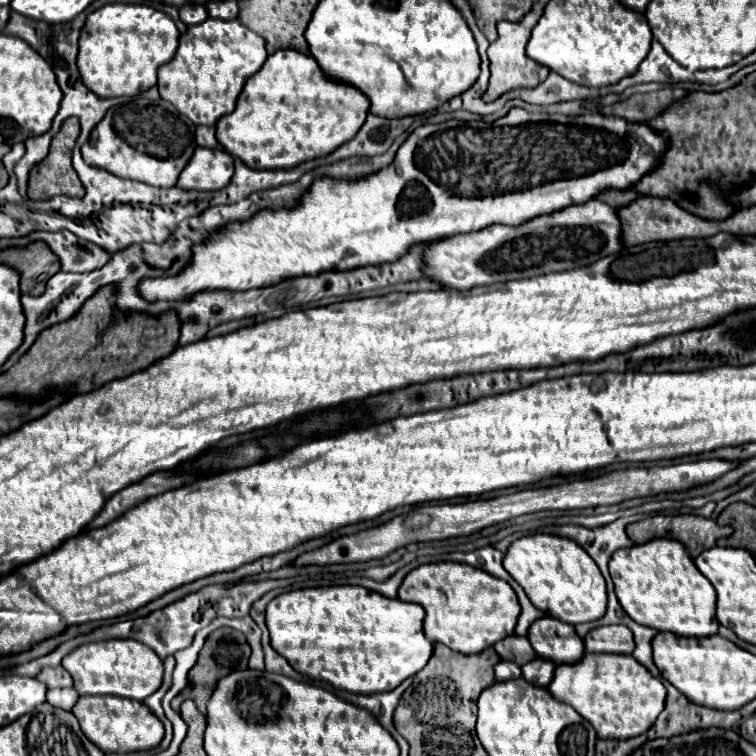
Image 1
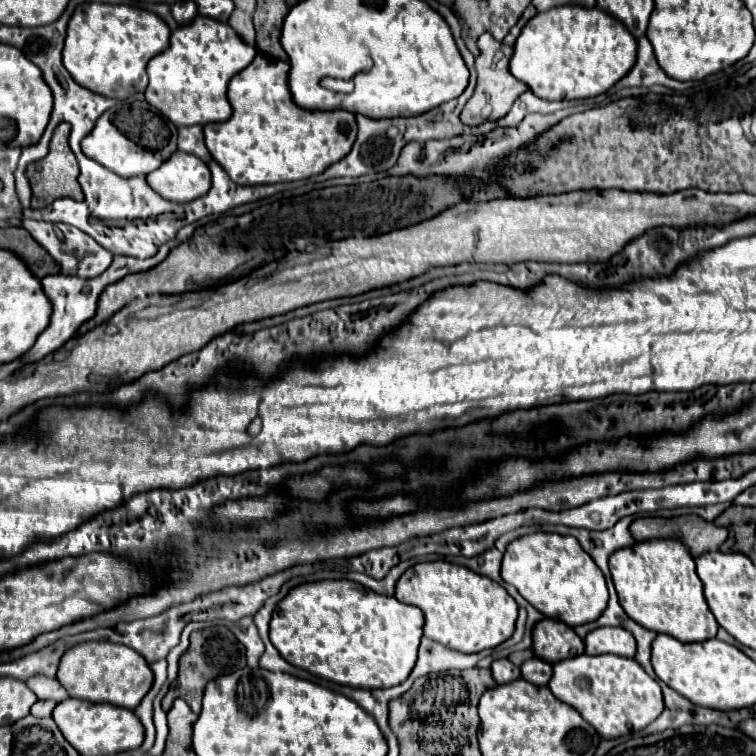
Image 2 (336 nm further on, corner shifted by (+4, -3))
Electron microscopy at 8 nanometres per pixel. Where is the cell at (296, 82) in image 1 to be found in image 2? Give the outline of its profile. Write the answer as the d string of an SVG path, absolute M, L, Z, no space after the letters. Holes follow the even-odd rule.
M257 54L255 60L231 78L229 102L233 114L227 122L213 122L205 126L205 144L211 156L223 164L223 170L235 180L235 184L277 184L295 182L321 174L327 166L339 162L351 150L357 136L355 114L347 110L307 110L295 104L289 90L289 64L271 56Z

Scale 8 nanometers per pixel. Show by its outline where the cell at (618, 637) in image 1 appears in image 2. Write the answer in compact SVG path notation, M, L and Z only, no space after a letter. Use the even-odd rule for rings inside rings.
M595 628L585 638L585 654L617 654L633 658L635 638L625 628Z

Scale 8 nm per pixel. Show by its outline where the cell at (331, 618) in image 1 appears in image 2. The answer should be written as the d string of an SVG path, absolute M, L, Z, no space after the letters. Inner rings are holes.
M346 579L308 582L293 588L275 608L269 638L279 654L293 666L327 680L343 678L345 686L353 688L391 688L407 680L417 662L417 648L423 636L423 612L417 606L377 594L369 588Z

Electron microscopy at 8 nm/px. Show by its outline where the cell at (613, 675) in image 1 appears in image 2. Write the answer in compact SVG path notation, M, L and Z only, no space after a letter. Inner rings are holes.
M581 654L577 658L561 660L553 664L549 688L555 698L573 706L603 738L619 738L639 732L663 712L663 694L659 684L639 668L633 658Z

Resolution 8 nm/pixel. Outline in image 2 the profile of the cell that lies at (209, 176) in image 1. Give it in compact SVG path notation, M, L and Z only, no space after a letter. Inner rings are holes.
M177 150L163 168L151 172L147 182L159 196L175 202L191 202L199 196L205 196L211 188L211 172L203 160L187 152Z

